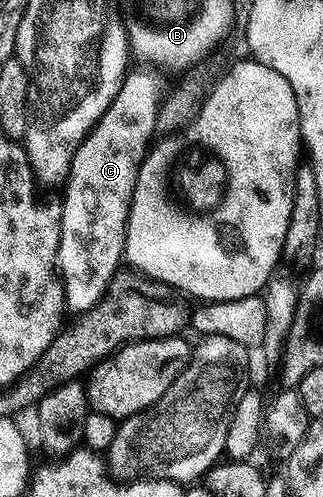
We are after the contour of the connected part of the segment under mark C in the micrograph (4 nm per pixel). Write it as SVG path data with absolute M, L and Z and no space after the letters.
M149 70L141 71L145 72L130 71L126 75L119 86L119 94L115 94L103 118L99 118L99 122L85 136L85 141L73 155L69 178L63 186L65 201L59 204L61 237L57 266L61 284L65 287L65 306L73 314L80 314L94 308L103 298L107 286L113 281L113 276L123 264L129 207L133 201L137 169L144 162L146 152L154 143L156 114L163 99L161 84L152 76L154 73Z

